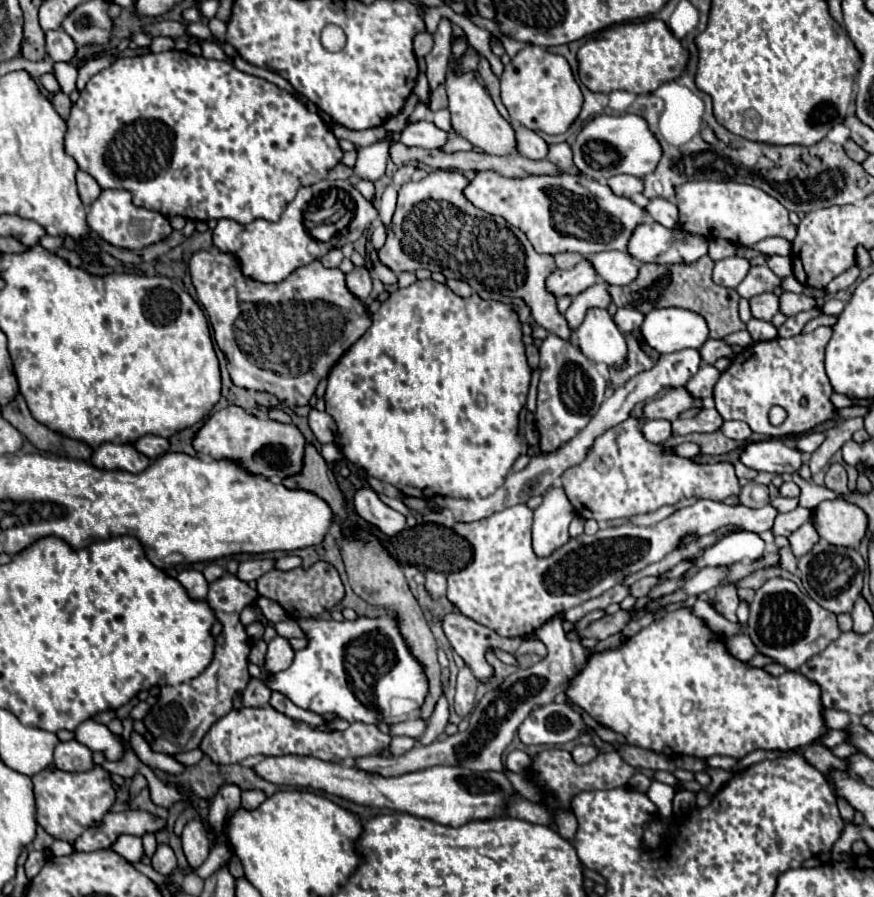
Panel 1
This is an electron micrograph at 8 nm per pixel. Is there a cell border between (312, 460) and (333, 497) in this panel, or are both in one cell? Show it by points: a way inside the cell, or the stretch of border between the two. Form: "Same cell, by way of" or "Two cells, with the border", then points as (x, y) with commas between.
Same cell, by way of (318, 480)

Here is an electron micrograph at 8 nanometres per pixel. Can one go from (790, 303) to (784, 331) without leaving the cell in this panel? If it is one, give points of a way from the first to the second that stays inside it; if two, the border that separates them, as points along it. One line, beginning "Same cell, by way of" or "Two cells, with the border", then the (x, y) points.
Two cells, with the border (787, 317), (795, 316), (795, 314), (800, 314), (801, 312), (807, 310), (812, 310), (817, 306)

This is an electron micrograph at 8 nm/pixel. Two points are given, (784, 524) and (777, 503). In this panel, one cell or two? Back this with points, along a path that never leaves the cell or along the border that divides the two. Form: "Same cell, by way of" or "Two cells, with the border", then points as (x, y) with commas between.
Two cells, with the border (778, 513), (784, 514), (785, 512), (791, 512), (791, 510), (795, 510), (795, 508), (797, 508), (798, 505)

